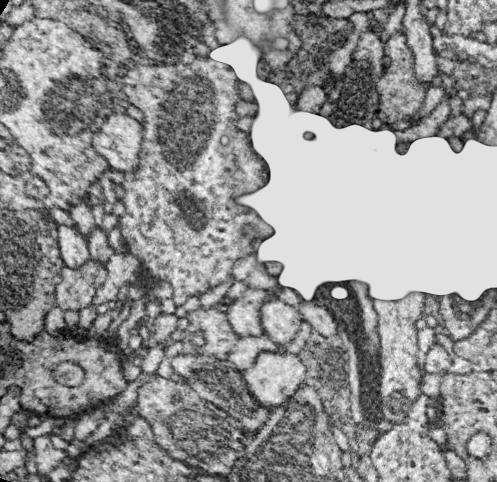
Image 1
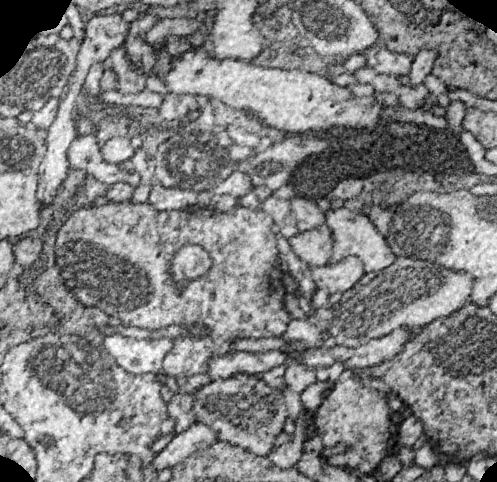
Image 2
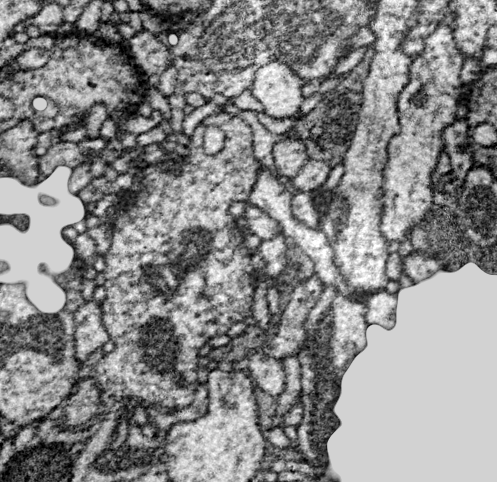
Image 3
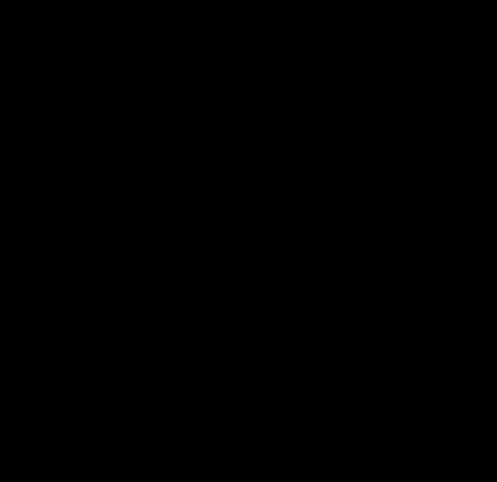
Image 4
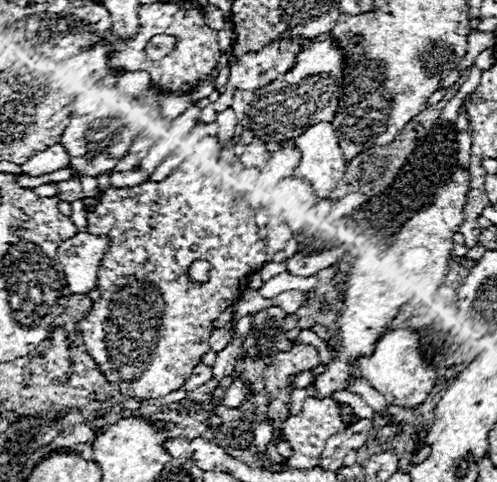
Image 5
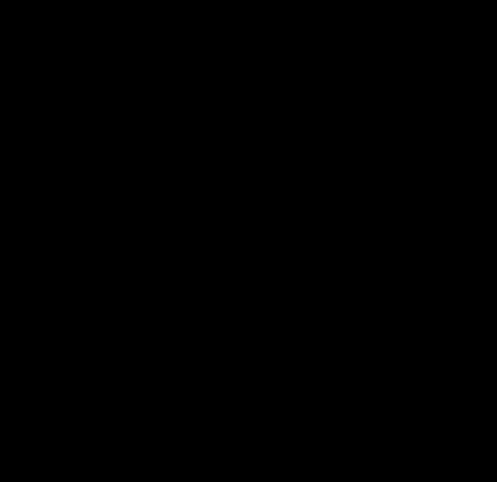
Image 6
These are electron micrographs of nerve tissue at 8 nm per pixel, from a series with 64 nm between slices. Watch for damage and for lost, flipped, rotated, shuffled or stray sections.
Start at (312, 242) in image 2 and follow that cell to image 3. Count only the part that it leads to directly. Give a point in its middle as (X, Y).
(289, 155)

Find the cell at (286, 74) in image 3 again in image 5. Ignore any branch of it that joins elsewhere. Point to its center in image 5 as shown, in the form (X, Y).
(322, 162)

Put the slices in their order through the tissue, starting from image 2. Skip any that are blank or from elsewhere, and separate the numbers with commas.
2, 5, 1, 3

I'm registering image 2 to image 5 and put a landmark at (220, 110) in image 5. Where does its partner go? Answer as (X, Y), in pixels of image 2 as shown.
(330, 356)

